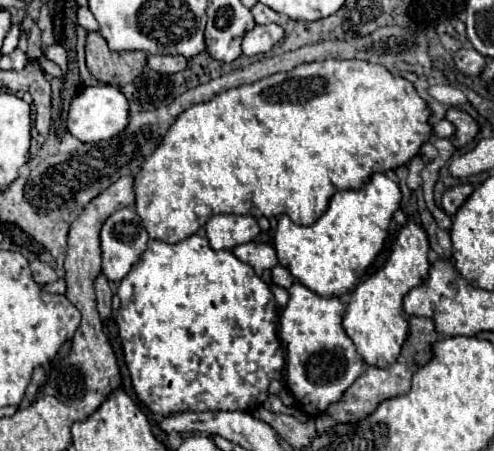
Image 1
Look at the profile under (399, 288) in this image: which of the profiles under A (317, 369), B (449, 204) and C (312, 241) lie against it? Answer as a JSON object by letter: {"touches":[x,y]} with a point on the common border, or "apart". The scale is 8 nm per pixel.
{"A":{"touches":[350,337]},"B":"apart","C":{"touches":[356,285]}}

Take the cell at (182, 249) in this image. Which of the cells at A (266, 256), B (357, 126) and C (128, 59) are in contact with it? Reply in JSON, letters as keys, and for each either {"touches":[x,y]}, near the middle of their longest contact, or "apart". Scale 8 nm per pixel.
{"A":{"touches":[247,263]},"B":{"touches":[173,242]},"C":"apart"}

